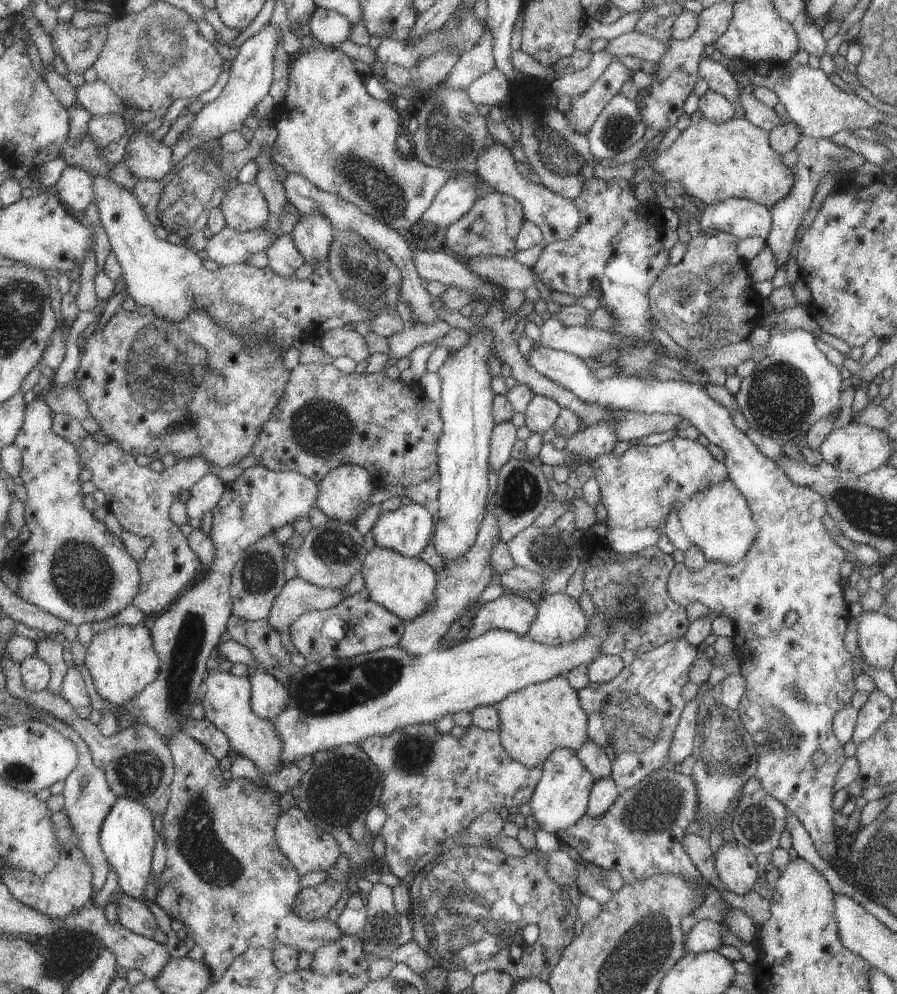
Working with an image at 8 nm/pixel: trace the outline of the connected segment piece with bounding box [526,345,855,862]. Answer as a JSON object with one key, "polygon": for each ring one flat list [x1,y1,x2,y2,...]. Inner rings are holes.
{"polygon":[[543,345,535,350,529,349,526,357,530,367,567,387,583,402,613,411,680,416,683,420,689,420,690,425,698,430,698,434,703,434,708,442,722,449,726,476,742,491,743,498,749,503,750,514,757,527,754,542,746,554,734,563,706,561,696,571,689,570,683,563,675,563,667,582,667,592,679,606,685,607,690,602,700,602,707,606,714,616,722,614,734,622,734,653,740,662,739,674,743,675,745,683,745,690,736,711,740,714,746,731,755,739,755,744,760,746,759,770,755,773,755,778,769,796,778,800,787,811,799,819,818,855,825,862,831,860,837,848,833,836,833,778,846,758,843,755,843,744,834,733,833,718,838,710,849,705,851,694,855,693,855,684,851,668,853,656,843,646,847,606,843,601,842,587,839,585,839,566,843,564,847,552,833,542,833,538,821,524,821,516,825,514,822,495,811,487,791,482,773,460,768,459,749,441,744,432,735,428,727,409,709,398,699,383,687,384,685,381,659,379,647,381,617,374,600,382,579,357,565,351,545,348],[789,610,797,613,797,621,788,628,783,625,782,619],[814,750,822,750,826,756,825,762,819,768,813,768,809,759]]}

